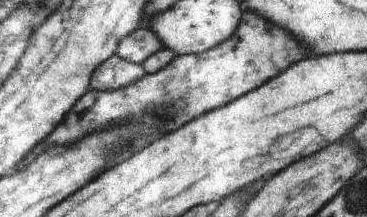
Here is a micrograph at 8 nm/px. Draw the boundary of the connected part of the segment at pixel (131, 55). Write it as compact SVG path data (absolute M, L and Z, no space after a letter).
M144 19L131 34L122 40L116 55L123 60L140 65L148 56L163 48L165 47L162 42L150 29L148 20Z

